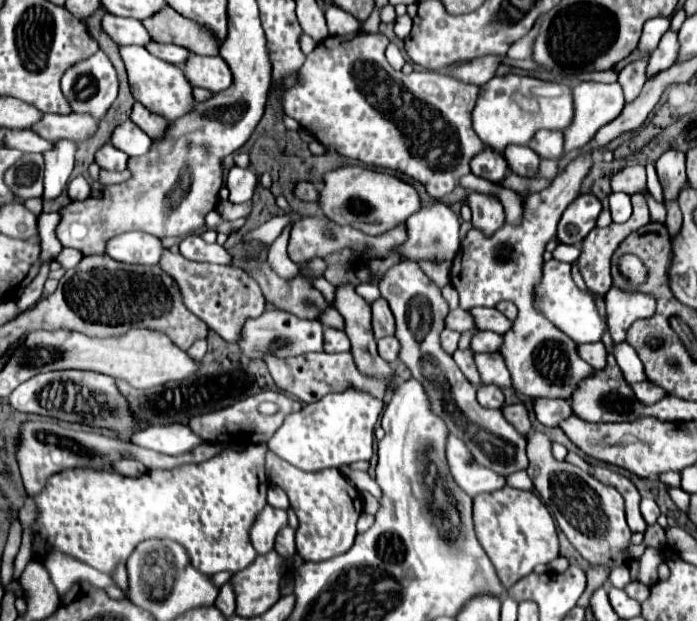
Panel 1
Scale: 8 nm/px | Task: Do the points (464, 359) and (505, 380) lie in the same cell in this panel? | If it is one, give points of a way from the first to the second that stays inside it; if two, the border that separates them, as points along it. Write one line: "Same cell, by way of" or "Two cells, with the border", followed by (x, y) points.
Two cells, with the border (474, 353), (474, 362), (475, 365), (478, 367), (478, 372), (482, 384)

